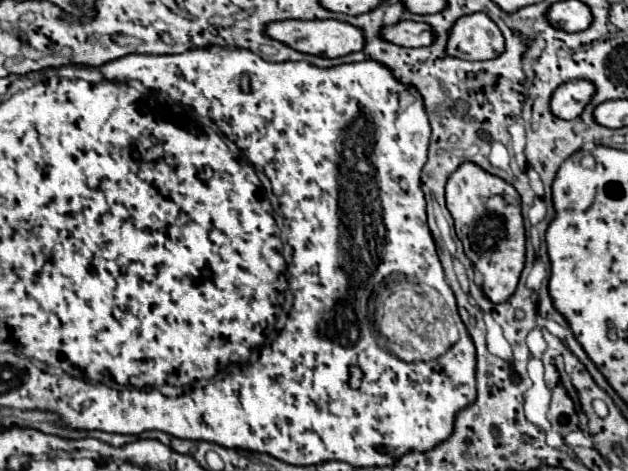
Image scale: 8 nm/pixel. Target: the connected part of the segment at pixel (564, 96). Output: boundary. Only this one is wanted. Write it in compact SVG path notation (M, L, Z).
M568 81L560 85L550 97L550 111L558 119L576 119L586 103L594 95L594 85L590 81Z

